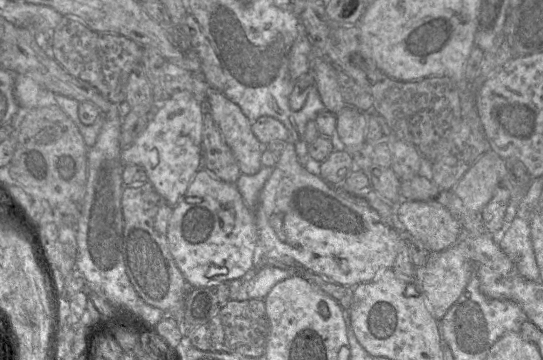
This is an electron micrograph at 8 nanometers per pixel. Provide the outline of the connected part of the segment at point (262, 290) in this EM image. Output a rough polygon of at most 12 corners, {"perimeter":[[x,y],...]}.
{"perimeter":[[301,267],[253,268],[242,279],[237,301],[265,299],[274,285]]}

